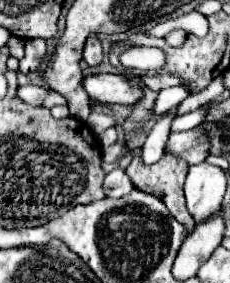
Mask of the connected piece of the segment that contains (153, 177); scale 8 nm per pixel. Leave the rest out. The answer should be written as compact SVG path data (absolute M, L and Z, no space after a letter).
M163 148L163 156L155 164L143 164L143 160L133 160L127 166L129 178L135 184L137 190L143 190L147 194L153 194L165 202L169 212L175 216L177 222L181 222L189 232L195 228L193 216L187 212L185 196L183 196L183 182L185 182L185 160L177 158L169 152L169 148Z

